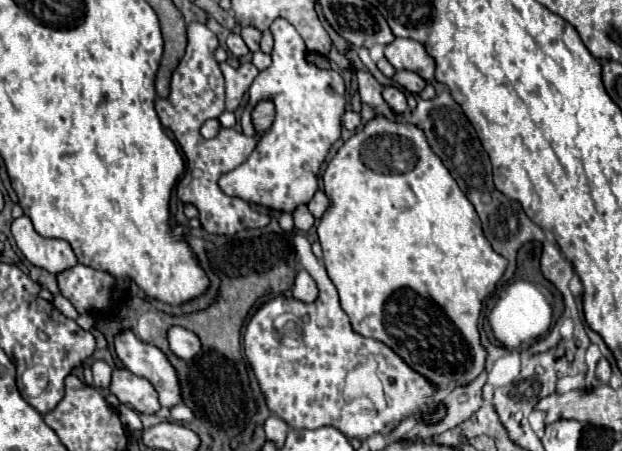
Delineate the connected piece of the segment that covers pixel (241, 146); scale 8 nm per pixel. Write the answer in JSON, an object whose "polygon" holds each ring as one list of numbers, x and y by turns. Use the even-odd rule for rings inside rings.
{"polygon":[[191,22,187,26,187,52,181,58,177,70,171,78,171,92,167,98,155,100,157,116,165,130,171,130,177,144,181,146,181,152,185,154,187,168,183,176,179,178,175,190,181,202,195,204,199,210,199,220,203,228,211,234,235,234,245,228,263,228,269,224,269,216,253,210,245,200,231,198,221,192,217,186,217,180,221,174,237,168,247,160,247,156,257,146,257,140,253,136,243,136,241,132,235,132,233,128,225,130,223,134,217,134,211,140,205,140,199,134,199,128,205,120,211,120,219,116,225,110,223,98,223,76,219,70,219,64,215,60,215,48,219,46,217,36,201,22]]}

